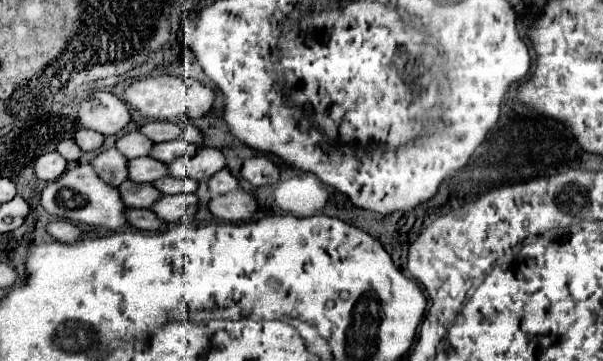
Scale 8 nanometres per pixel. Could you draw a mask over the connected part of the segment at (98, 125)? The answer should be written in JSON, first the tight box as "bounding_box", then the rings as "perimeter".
{"bounding_box":[79,91,131,135],"perimeter":[[[97,91],[85,97],[79,105],[79,123],[103,135],[119,133],[131,121],[127,103],[107,91]]]}

